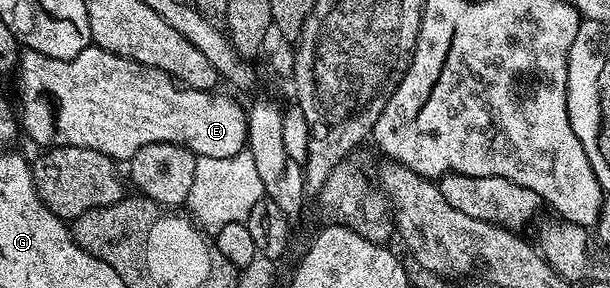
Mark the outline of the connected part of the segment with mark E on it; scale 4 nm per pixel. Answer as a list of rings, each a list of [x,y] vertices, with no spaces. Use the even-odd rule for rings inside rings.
[[[89,47],[85,51],[81,51],[79,54],[77,54],[73,59],[53,59],[49,55],[41,55],[37,51],[27,49],[26,52],[24,52],[19,59],[19,64],[17,66],[17,78],[18,77],[19,109],[17,105],[17,113],[18,116],[21,118],[22,132],[24,134],[28,133],[28,135],[31,136],[37,144],[47,145],[43,147],[58,147],[60,145],[68,145],[69,147],[85,147],[89,151],[101,151],[101,155],[105,155],[106,157],[111,158],[111,160],[116,163],[127,163],[130,162],[130,159],[133,155],[137,155],[137,151],[141,151],[141,147],[145,147],[149,143],[173,143],[174,145],[184,145],[184,147],[186,147],[186,149],[189,150],[191,153],[195,154],[196,157],[208,157],[209,159],[229,159],[233,155],[237,155],[238,153],[244,152],[245,146],[247,144],[247,114],[245,112],[244,106],[239,106],[233,98],[226,97],[225,94],[219,93],[220,91],[208,91],[206,89],[188,89],[186,87],[181,87],[180,82],[176,81],[174,77],[171,77],[165,71],[161,71],[160,69],[154,69],[153,67],[149,67],[148,65],[142,65],[141,63],[137,63],[136,61],[130,61],[129,59],[125,59],[121,55],[117,55],[116,53],[110,53],[109,51],[105,51],[104,49],[98,47]]]

